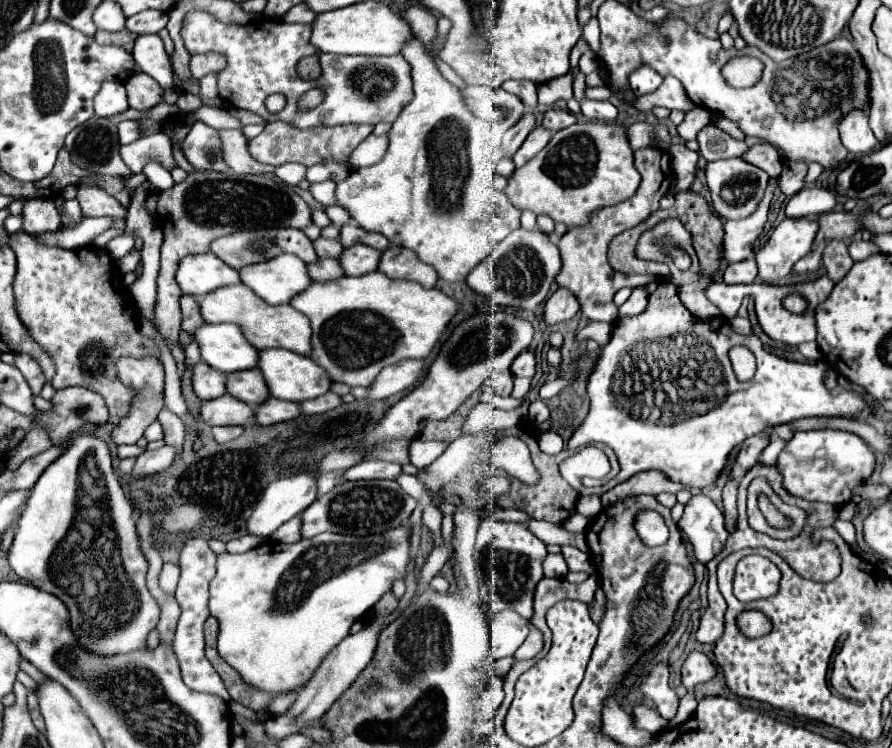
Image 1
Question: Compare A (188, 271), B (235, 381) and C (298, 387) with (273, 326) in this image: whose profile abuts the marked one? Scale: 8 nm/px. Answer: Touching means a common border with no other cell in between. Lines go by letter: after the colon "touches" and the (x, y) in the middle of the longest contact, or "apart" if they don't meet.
A: touches (218, 288)
B: apart
C: touches (286, 349)

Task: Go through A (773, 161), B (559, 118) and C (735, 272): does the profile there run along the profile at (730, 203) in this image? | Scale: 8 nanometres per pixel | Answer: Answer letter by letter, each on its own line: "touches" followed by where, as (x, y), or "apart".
A: touches (755, 165)
B: apart
C: apart

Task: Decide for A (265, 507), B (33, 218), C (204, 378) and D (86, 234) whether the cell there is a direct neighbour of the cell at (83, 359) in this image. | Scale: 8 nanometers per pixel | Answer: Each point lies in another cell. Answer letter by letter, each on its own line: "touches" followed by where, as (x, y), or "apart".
A: apart
B: touches (28, 232)
C: apart
D: touches (59, 245)

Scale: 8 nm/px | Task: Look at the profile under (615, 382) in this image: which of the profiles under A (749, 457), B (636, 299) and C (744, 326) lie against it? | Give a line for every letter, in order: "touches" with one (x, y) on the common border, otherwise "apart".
A: touches (753, 435)
B: touches (638, 312)
C: touches (738, 332)

